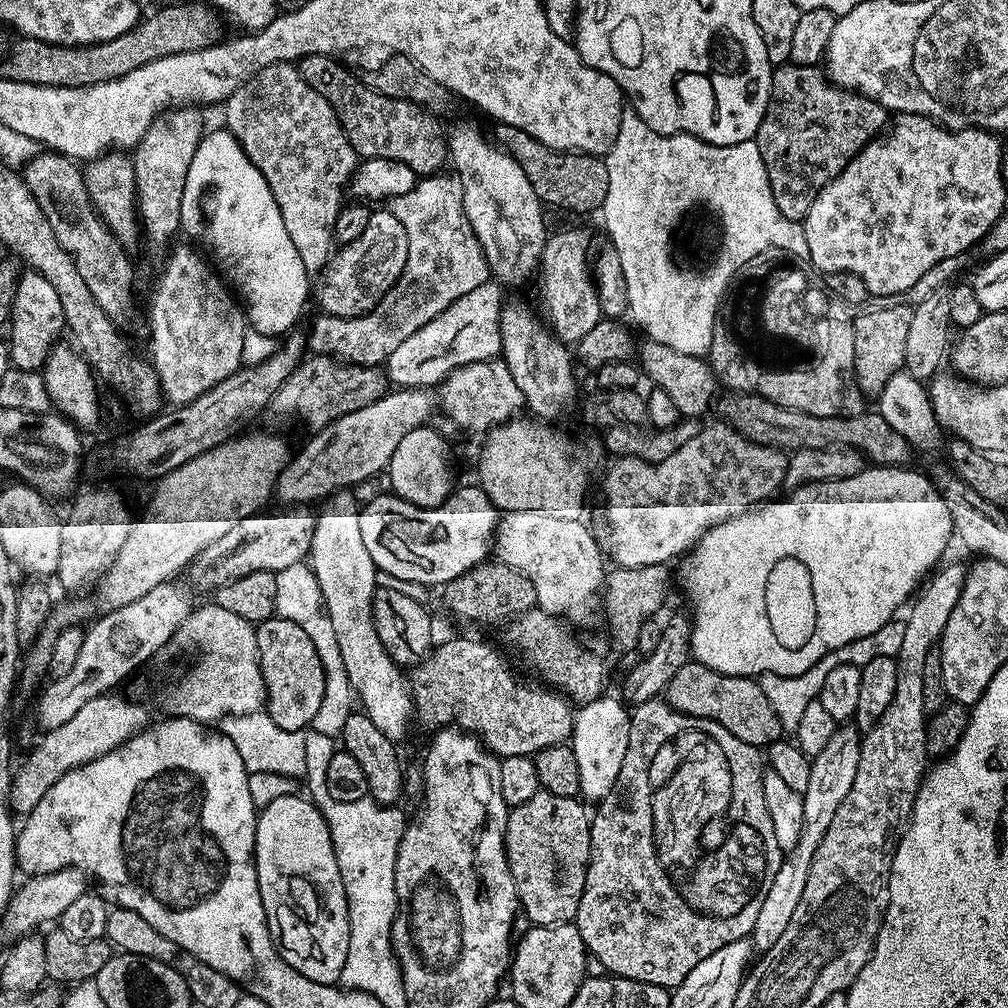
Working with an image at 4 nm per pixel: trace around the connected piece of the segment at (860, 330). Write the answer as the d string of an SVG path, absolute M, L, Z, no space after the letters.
M892 302L889 308L872 308L851 321L854 326L854 366L860 391L868 398L879 398L892 375L904 368L906 334L910 330L912 308Z

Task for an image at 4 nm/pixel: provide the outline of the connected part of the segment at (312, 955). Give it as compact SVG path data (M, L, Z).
M300 794L279 796L266 807L259 809L256 818L255 862L258 890L261 891L262 906L268 919L268 929L270 930L272 941L278 950L278 954L291 968L298 970L298 974L302 974L306 978L310 978L319 984L335 985L342 974L342 966L346 966L346 950L350 950L350 918L348 917L346 890L342 886L342 874L338 870L338 862L334 858L334 846L330 838L330 830L324 820L324 815L320 813L319 808L312 803L311 799L305 798Z

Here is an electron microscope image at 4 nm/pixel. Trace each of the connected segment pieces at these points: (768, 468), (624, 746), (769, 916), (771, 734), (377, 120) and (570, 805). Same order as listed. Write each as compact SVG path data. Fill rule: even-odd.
M712 424L709 428L708 425L701 427L700 432L686 442L686 446L674 450L674 454L657 464L637 456L613 459L612 469L608 472L606 496L609 506L613 508L614 518L608 533L595 533L596 541L602 546L607 559L617 560L621 569L667 565L679 552L682 554L691 549L709 528L761 502L771 501L779 493L776 491L784 488L789 453L779 452L781 449L771 444L758 444L745 433L744 436L728 424ZM624 471L634 473L630 480L625 478Z
M614 698L592 700L577 709L573 719L573 733L570 743L579 762L581 793L586 797L602 800L608 796L617 780L622 760L629 749L629 738L626 735L632 725L631 713Z
M850 740L838 747L836 754L827 752L813 757L810 779L803 795L803 828L799 835L798 845L794 850L785 855L785 860L780 864L779 870L774 876L773 885L770 886L762 907L758 910L757 921L752 927L751 943L760 949L760 952L771 951L775 942L782 936L786 927L790 924L791 915L794 914L798 901L806 888L806 879L809 877L810 866L818 846L829 829L830 822L834 820L834 814L842 804L842 799L854 782L857 770L862 766L862 752L859 744Z
M685 662L668 680L666 703L688 716L700 716L703 720L718 722L728 728L734 738L742 738L742 742L752 744L755 748L763 749L782 736L782 716L770 706L762 686L751 676L727 676L700 663Z
M306 56L298 67L304 80L334 110L350 146L364 160L397 160L421 177L427 178L450 160L449 137L441 121L408 100L383 96L379 88L371 88L363 79L347 72L335 59L326 56Z
M539 791L530 798L530 802L522 802L517 808L508 813L508 833L504 836L504 847L508 857L509 872L513 876L514 886L517 887L517 898L522 912L532 919L531 923L536 926L547 926L550 924L570 924L575 921L578 914L578 906L582 902L582 894L586 886L586 874L590 867L588 859L592 856L592 828L588 825L588 812L580 805L581 801L575 796L555 796L546 791Z

